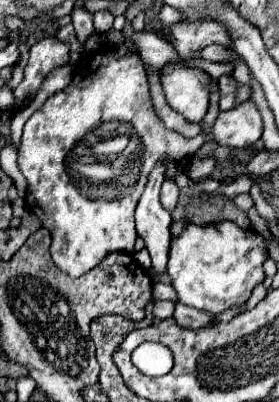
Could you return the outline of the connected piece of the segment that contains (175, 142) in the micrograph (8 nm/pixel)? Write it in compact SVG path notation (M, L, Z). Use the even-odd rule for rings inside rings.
M103 45L99 51L92 54L88 62L77 67L78 73L74 73L74 79L66 89L48 97L46 103L32 113L32 117L24 125L24 135L22 135L22 143L20 143L20 151L18 151L18 167L28 181L26 205L30 211L34 211L34 215L42 221L42 225L46 229L50 229L52 239L54 239L52 241L52 261L56 263L58 269L62 269L70 277L80 277L80 275L88 273L96 265L96 261L100 261L100 257L104 257L104 253L110 253L110 251L132 253L134 251L134 241L138 237L136 229L134 229L134 209L144 191L148 173L154 169L154 165L160 159L166 161L168 173L174 179L174 173L184 171L186 161L210 137L216 139L220 145L232 147L232 149L246 149L248 145L252 145L254 141L258 141L262 137L262 117L260 117L256 105L252 101L246 101L230 111L220 113L218 119L214 121L214 125L208 131L202 131L196 139L186 139L174 131L168 131L164 127L164 123L158 119L158 115L154 113L152 99L148 93L148 77L146 77L140 57L126 55L122 59L114 59L111 49ZM108 123L120 123L118 135L126 135L130 141L126 147L126 169L112 183L92 183L92 179L86 179L80 173L78 163L74 159L74 149L86 149L86 147L90 149L90 143L80 147L80 141L86 141L86 137L102 137L102 135L106 135L106 139L116 137L114 131L104 129L104 125L108 125Z

